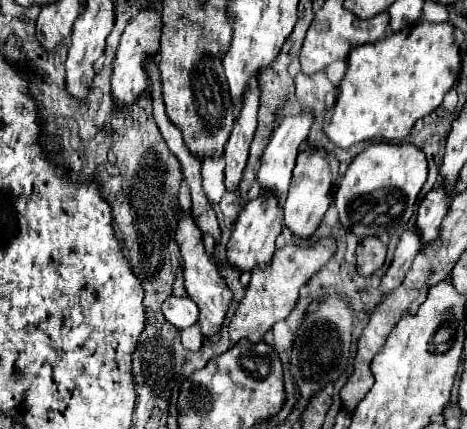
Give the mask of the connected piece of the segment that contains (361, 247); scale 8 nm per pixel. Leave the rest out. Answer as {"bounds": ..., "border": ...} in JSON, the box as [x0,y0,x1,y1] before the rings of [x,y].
{"bounds":[357,238,387,276],"border":[[[361,238],[357,244],[357,272],[361,276],[371,276],[383,266],[387,248],[379,238]]]}

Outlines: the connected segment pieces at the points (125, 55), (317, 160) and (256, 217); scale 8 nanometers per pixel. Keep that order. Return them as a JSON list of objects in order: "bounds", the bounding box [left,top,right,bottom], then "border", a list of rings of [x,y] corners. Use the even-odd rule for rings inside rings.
[{"bounds":[111,4,161,106],"border":[[[151,4],[147,10],[139,10],[129,20],[121,44],[113,62],[113,76],[111,76],[111,90],[113,90],[113,102],[115,106],[125,106],[137,100],[137,96],[147,88],[147,72],[143,70],[143,62],[147,58],[155,58],[159,52],[159,34],[161,34],[161,12]]]},{"bounds":[285,150,333,238],"border":[[[303,150],[297,156],[297,166],[293,170],[289,194],[285,200],[285,226],[299,238],[309,238],[321,224],[333,192],[333,172],[327,154],[315,150]]]},{"bounds":[227,190,283,272],"border":[[[261,190],[261,194],[255,200],[247,202],[237,216],[235,230],[227,244],[229,262],[241,272],[247,272],[255,266],[267,266],[267,262],[271,262],[271,256],[275,252],[275,238],[281,234],[281,228],[283,228],[283,206],[279,204],[279,198],[271,198],[271,194],[267,196]]]}]

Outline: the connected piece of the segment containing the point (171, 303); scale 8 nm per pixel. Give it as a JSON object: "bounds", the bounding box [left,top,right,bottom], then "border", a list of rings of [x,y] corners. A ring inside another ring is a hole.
{"bounds":[163,296,199,330],"border":[[[169,296],[163,302],[163,316],[177,330],[183,330],[183,328],[189,328],[189,326],[193,326],[197,322],[199,308],[197,308],[197,304],[191,298]]]}

